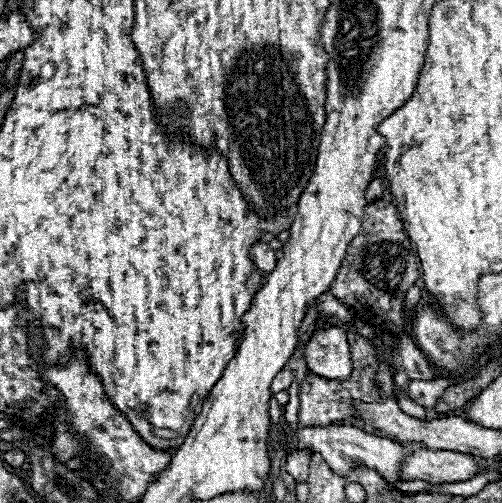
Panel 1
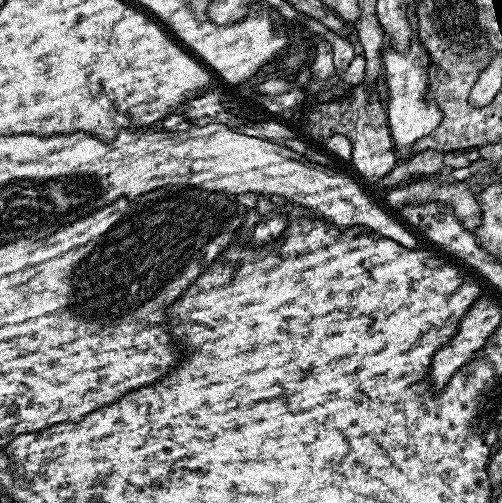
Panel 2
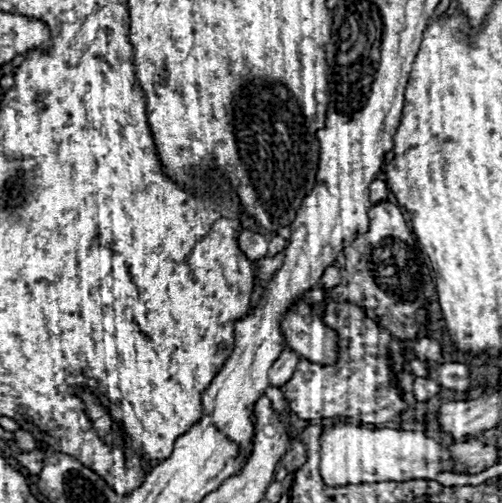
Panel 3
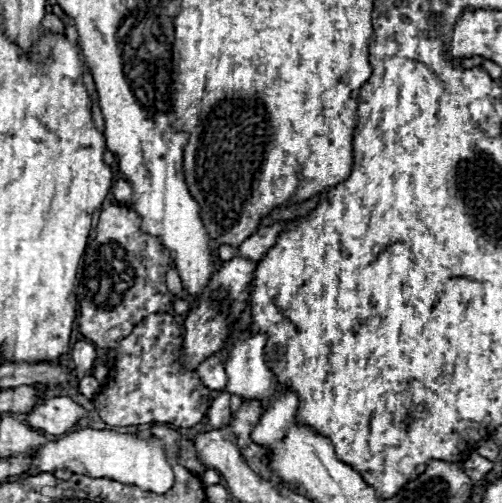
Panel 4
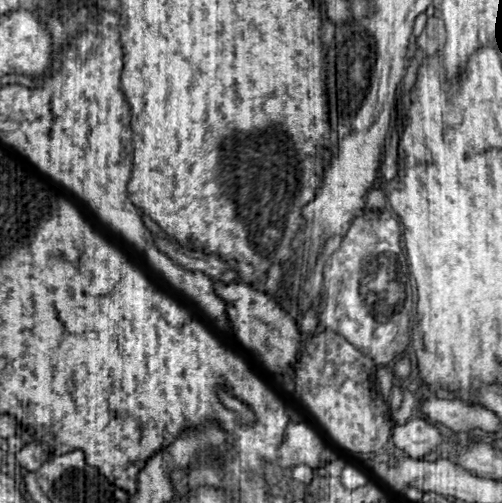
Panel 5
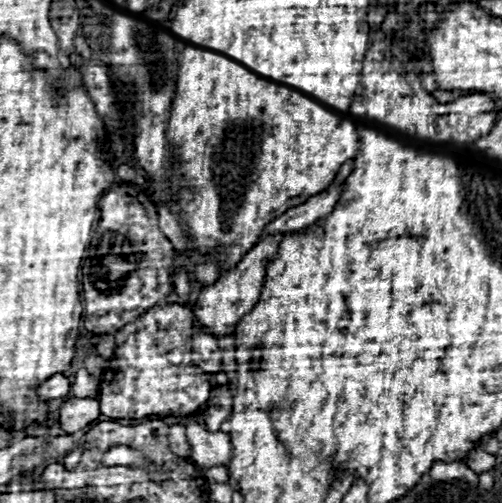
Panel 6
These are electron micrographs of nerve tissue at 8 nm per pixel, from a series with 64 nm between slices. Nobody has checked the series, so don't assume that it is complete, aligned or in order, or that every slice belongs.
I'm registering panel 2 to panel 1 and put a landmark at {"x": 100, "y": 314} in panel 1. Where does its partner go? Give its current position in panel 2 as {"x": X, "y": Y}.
{"x": 365, "y": 373}

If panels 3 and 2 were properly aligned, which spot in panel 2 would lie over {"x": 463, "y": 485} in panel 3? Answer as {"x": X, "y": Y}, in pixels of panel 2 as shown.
{"x": 414, "y": 0}

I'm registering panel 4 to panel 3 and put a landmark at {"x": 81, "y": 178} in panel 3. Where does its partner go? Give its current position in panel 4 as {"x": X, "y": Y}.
{"x": 423, "y": 176}

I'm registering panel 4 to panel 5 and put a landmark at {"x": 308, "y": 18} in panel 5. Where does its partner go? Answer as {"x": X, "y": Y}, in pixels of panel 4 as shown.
{"x": 193, "y": 2}

